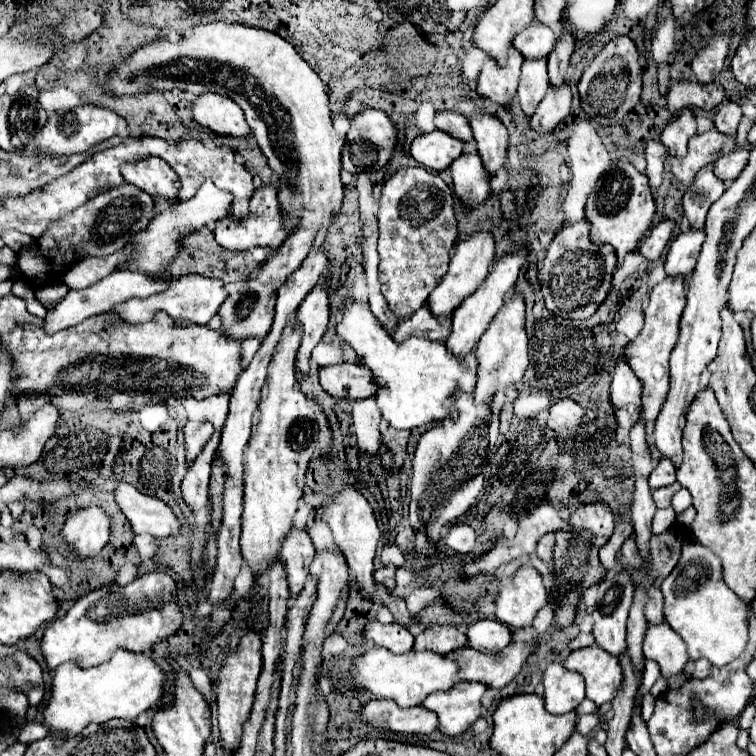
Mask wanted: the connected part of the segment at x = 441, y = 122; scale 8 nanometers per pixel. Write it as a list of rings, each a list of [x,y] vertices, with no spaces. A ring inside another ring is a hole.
[[[446,110],[446,112],[436,112],[434,124],[436,124],[436,128],[440,128],[440,130],[444,130],[444,132],[448,132],[448,134],[452,134],[452,136],[464,140],[464,142],[472,140],[470,124],[468,124],[468,120],[466,120],[462,114],[458,114],[458,112],[448,112],[448,110]]]

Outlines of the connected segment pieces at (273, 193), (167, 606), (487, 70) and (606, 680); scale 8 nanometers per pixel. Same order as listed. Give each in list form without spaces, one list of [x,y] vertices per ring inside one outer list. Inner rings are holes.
[[[260,186],[254,190],[250,200],[250,216],[248,220],[234,222],[232,218],[222,220],[222,228],[216,228],[216,242],[226,250],[250,250],[254,246],[280,246],[296,228],[296,222],[282,214],[278,188],[276,186]]]
[[[154,570],[126,586],[114,582],[78,598],[66,616],[46,628],[42,652],[50,670],[68,660],[78,660],[80,666],[88,668],[110,660],[116,648],[150,652],[156,642],[174,636],[182,628],[182,622],[184,614],[178,602],[176,582],[166,572]]]
[[[510,46],[508,50],[506,64],[496,62],[494,58],[486,58],[478,76],[478,86],[476,86],[478,94],[492,98],[498,104],[508,106],[508,102],[512,100],[518,88],[522,60],[524,60],[522,54],[514,46]]]
[[[588,646],[582,650],[574,650],[564,666],[568,670],[576,670],[586,680],[586,698],[594,700],[598,706],[610,702],[618,688],[624,682],[620,660],[600,646]]]

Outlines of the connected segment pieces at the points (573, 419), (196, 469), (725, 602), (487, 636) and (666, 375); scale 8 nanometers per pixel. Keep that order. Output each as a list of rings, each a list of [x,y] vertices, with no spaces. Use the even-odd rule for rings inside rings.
[[[570,398],[558,400],[550,408],[548,426],[558,434],[558,440],[560,440],[562,446],[570,444],[570,438],[582,426],[582,416],[584,416],[584,408],[580,404],[576,404],[574,400],[570,400]]]
[[[216,430],[212,434],[212,438],[208,440],[208,444],[204,446],[204,450],[200,452],[200,456],[194,460],[192,468],[188,468],[184,482],[182,482],[182,494],[184,494],[184,502],[198,512],[200,508],[204,508],[208,504],[208,486],[210,486],[210,470],[212,470],[212,462],[216,458],[216,450],[220,444],[220,430]]]
[[[698,542],[684,544],[680,564],[676,564],[672,574],[664,580],[662,594],[666,600],[664,620],[686,642],[690,660],[706,658],[714,666],[724,666],[744,652],[748,642],[748,606],[724,584],[720,558],[716,558],[710,548],[704,548]]]
[[[478,620],[468,628],[470,646],[484,654],[496,654],[512,642],[512,632],[498,620]]]
[[[670,276],[664,282],[656,284],[650,292],[650,302],[644,308],[644,316],[646,316],[646,324],[642,328],[642,332],[638,334],[638,338],[634,342],[630,342],[630,346],[626,348],[626,356],[628,356],[628,364],[632,366],[632,370],[636,372],[636,376],[642,380],[644,384],[644,394],[642,394],[642,416],[646,420],[646,434],[648,434],[648,442],[652,444],[652,432],[654,432],[654,420],[666,400],[668,394],[668,384],[670,384],[670,354],[672,348],[678,342],[678,334],[680,334],[680,318],[684,312],[684,304],[686,304],[686,292],[684,292],[684,276]]]

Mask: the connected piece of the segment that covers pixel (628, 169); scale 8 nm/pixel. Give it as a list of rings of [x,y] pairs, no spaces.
[[[616,162],[616,166],[598,180],[596,188],[588,196],[586,218],[592,224],[590,238],[594,244],[612,244],[616,248],[618,262],[622,262],[624,254],[634,250],[640,238],[648,232],[654,212],[656,204],[648,186],[648,178],[640,174],[630,162]]]

